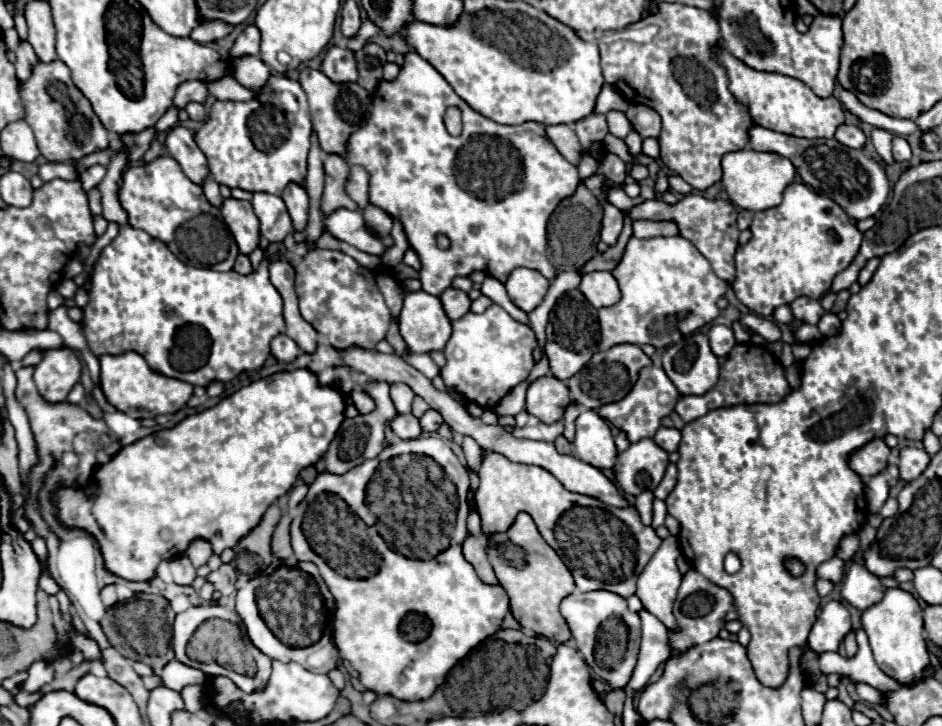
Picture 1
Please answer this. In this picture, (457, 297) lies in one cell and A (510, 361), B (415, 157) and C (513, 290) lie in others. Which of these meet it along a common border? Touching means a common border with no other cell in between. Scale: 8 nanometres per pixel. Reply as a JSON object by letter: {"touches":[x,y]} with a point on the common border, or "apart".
{"A":{"touches":[461,316]},"B":{"touches":[445,290]},"C":"apart"}

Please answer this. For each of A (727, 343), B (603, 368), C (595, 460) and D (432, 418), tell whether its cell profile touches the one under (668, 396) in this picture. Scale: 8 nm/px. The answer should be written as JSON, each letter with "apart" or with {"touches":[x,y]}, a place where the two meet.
{"A":"apart","B":{"touches":[630,388]},"C":{"touches":[604,418]},"D":"apart"}

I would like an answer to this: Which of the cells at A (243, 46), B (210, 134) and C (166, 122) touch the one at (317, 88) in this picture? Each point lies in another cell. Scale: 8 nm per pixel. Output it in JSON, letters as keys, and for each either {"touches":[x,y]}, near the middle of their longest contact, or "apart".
{"A":"apart","B":{"touches":[308,104]},"C":"apart"}

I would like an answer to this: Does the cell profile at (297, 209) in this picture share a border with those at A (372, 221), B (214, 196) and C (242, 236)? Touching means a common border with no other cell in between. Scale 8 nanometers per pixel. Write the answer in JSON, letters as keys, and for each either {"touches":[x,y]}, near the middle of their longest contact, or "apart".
{"A":"apart","B":"apart","C":"apart"}

